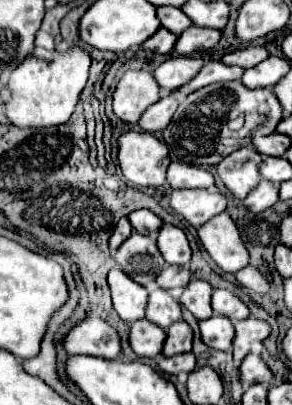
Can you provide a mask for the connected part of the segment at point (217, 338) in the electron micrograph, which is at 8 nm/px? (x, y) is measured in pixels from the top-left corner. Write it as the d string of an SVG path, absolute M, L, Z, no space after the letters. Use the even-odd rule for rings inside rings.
M212 316L208 320L200 322L200 334L206 346L216 348L216 350L230 350L232 348L232 338L234 338L234 326L228 322L228 318Z

